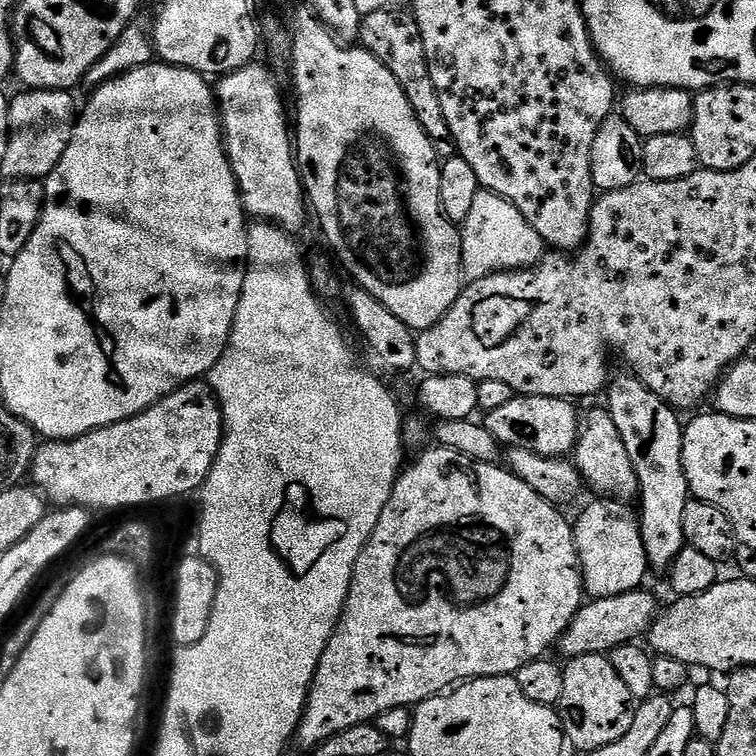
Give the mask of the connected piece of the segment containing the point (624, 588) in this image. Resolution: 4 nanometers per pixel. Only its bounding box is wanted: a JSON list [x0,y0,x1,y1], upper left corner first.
[574,502,650,600]

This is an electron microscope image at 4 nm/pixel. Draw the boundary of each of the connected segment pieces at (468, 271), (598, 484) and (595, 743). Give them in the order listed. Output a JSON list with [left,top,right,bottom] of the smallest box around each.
[[460,190,546,281],[574,407,640,502],[558,655,636,754]]

